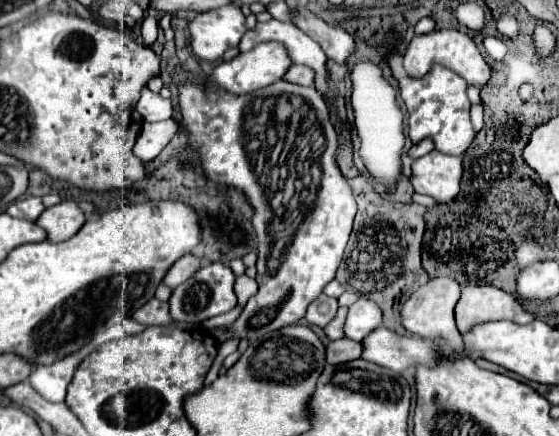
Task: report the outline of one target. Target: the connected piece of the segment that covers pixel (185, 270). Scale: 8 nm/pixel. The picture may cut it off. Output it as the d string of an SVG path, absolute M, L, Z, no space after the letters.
M185 254L183 258L179 258L179 262L175 262L175 266L171 266L167 276L163 278L163 284L167 284L169 288L175 288L181 282L187 282L199 268L201 268L201 258L193 254Z

